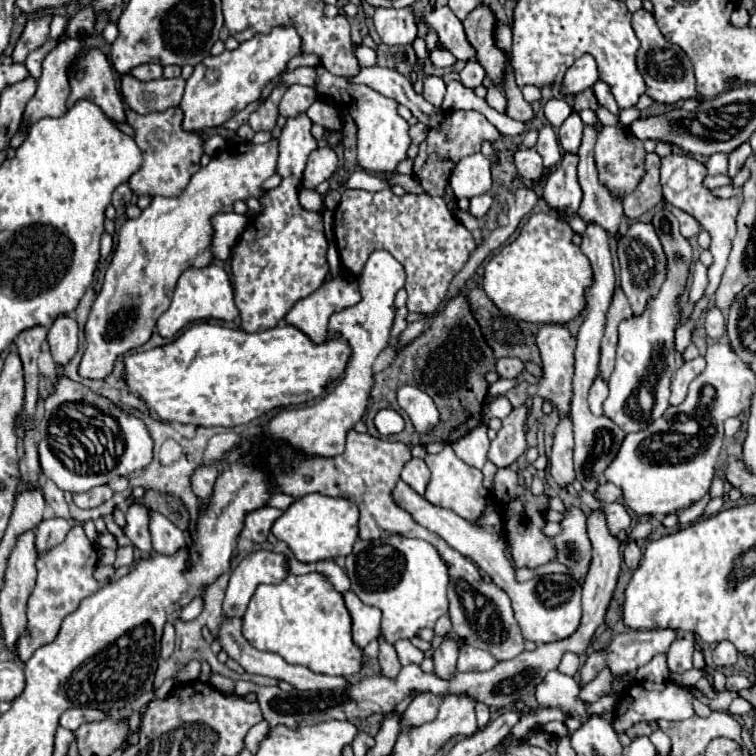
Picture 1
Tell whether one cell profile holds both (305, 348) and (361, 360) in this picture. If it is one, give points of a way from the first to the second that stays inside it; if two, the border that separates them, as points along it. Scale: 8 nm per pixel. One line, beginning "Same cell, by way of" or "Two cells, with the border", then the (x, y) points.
Two cells, with the border (328, 337), (332, 338), (336, 333), (340, 333), (352, 348), (352, 358), (349, 360), (344, 374), (334, 384)

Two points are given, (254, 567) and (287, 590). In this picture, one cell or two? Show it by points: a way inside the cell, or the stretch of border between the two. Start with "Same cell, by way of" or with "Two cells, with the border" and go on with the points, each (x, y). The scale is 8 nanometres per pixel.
Two cells, with the border (242, 618), (258, 585), (277, 585), (289, 574)

